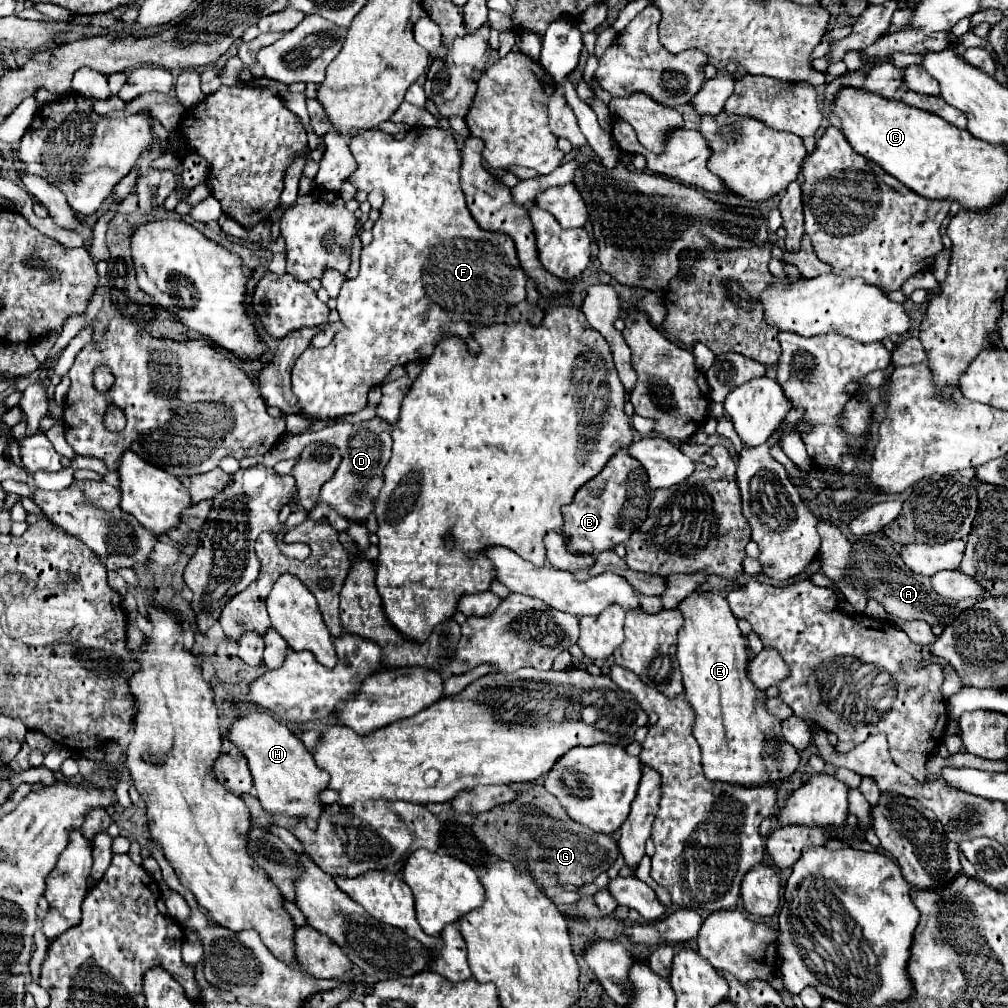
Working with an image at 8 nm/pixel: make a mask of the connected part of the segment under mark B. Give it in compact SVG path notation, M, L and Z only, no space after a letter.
M625 449L621 453L615 453L609 459L609 465L605 465L605 469L593 477L593 481L587 481L583 487L579 487L569 505L561 507L565 521L563 539L567 549L573 553L595 555L611 551L619 543L625 543L631 533L645 521L651 495L653 491L647 483L645 469Z

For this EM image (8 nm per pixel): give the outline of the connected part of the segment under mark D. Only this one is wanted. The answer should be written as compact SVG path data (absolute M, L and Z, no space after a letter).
M379 417L361 421L355 425L339 423L333 425L333 435L329 435L329 445L335 445L341 453L341 463L333 477L321 487L317 505L329 505L339 515L349 521L365 521L375 507L379 491L383 487L383 471L391 457L391 427Z

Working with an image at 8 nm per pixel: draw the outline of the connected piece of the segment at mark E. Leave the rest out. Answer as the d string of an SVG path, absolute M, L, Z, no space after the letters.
M695 591L689 593L683 601L679 601L677 609L681 611L685 623L679 631L679 643L677 643L677 659L683 675L685 685L685 699L695 709L695 727L693 737L697 739L701 747L701 765L703 773L711 781L727 781L727 783L739 783L739 785L759 785L767 781L781 781L783 777L789 777L797 771L799 765L799 753L787 745L781 739L775 739L773 727L779 725L779 719L769 715L763 707L765 693L757 691L753 683L747 679L747 639L743 639L737 617L731 613L729 603L725 597Z

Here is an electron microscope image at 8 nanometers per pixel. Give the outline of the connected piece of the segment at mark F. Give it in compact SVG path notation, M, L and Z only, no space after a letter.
M413 127L411 131L405 133L403 139L395 139L387 133L381 133L379 129L371 129L365 131L357 137L353 137L349 141L349 149L357 161L357 169L355 173L349 177L349 183L357 189L363 191L381 191L385 195L385 203L381 207L381 217L375 221L373 225L373 241L363 247L361 251L361 273L355 279L349 279L343 287L341 293L337 297L337 311L341 313L341 321L345 325L345 331L337 331L333 341L323 347L323 349L307 349L295 363L293 367L293 393L301 405L301 417L313 421L313 419L333 419L333 417L343 417L349 413L357 413L365 407L367 403L367 391L377 385L391 367L395 365L407 365L411 361L425 361L425 357L429 357L429 353L433 353L433 345L437 343L437 335L439 333L453 333L453 335L461 335L461 339L469 341L469 349L473 349L477 353L477 343L471 339L471 327L475 325L493 325L493 323L503 323L505 321L505 311L507 307L519 303L525 299L525 271L519 265L517 253L515 253L515 245L513 241L509 241L509 237L499 235L499 233L489 233L483 231L471 217L467 205L465 205L465 195L459 187L459 165L461 165L461 157L459 157L459 149L455 145L455 139L451 135L451 131L445 129L437 129L437 127Z

